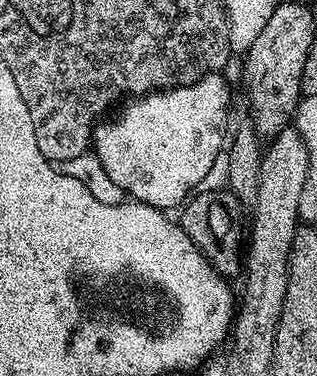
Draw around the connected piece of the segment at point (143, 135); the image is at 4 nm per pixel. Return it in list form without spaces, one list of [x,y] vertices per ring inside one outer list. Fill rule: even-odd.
[[[221,72],[204,74],[199,81],[186,86],[154,90],[134,97],[130,101],[133,103],[114,122],[102,121],[94,129],[92,153],[101,161],[103,172],[107,172],[107,176],[111,176],[130,199],[169,212],[172,206],[180,207],[202,185],[200,182],[212,172],[227,142],[225,125],[229,122],[229,86],[225,83],[225,76]]]

